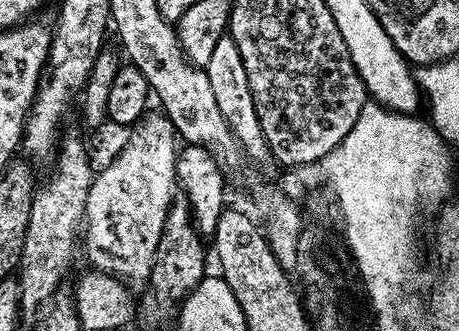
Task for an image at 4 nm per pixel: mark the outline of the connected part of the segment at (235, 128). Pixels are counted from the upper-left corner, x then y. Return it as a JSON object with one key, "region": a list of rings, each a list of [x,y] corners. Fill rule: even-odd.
{"region":[[[225,33],[219,43],[215,45],[215,49],[211,53],[211,61],[207,61],[203,70],[207,73],[207,81],[211,81],[211,90],[215,92],[219,113],[223,113],[223,117],[227,121],[231,133],[236,137],[237,145],[241,148],[244,158],[246,160],[254,159],[257,163],[270,162],[271,156],[267,137],[263,137],[263,125],[259,125],[259,113],[255,113],[255,101],[251,97],[251,85],[247,81],[247,69],[243,69],[243,57],[239,57],[239,45],[235,45],[235,41],[228,33]]]}

